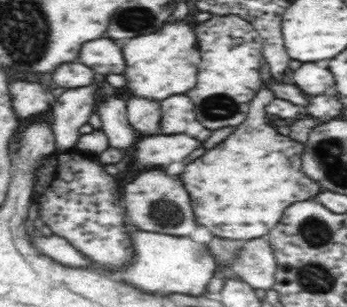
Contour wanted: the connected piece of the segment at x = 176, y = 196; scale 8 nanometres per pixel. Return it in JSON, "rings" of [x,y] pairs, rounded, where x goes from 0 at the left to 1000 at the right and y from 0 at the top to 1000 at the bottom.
{"rings":[[[432,550],[403,564],[380,596],[357,609],[357,655],[363,655],[363,720],[415,752],[438,759],[481,759],[496,769],[548,769],[573,736],[548,668],[548,629],[513,570],[484,570],[467,550]]]}

